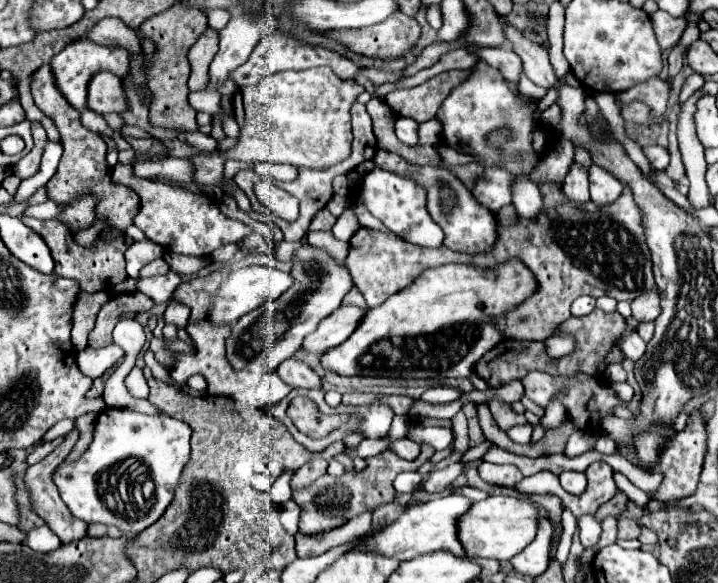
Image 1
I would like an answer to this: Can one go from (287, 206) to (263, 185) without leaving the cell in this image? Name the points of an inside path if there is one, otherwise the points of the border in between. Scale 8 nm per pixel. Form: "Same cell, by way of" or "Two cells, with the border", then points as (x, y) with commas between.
Same cell, by way of (273, 197)

